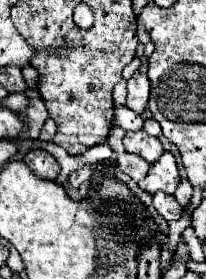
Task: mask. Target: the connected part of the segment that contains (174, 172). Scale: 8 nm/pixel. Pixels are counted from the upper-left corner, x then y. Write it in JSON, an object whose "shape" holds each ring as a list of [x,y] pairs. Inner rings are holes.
{"shape":[[[165,152],[157,162],[151,164],[149,174],[139,182],[139,188],[155,194],[157,190],[163,190],[167,194],[173,194],[179,184],[179,170],[175,164],[175,156],[171,152]]]}

